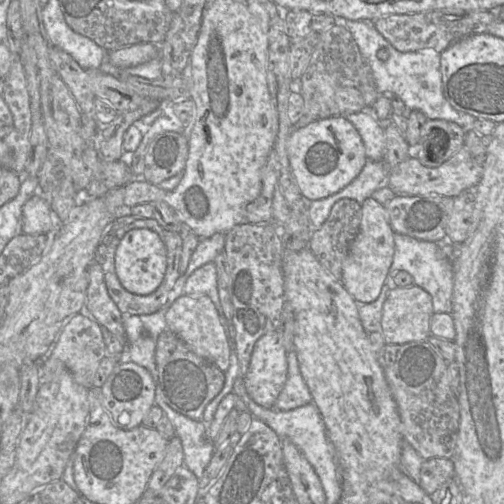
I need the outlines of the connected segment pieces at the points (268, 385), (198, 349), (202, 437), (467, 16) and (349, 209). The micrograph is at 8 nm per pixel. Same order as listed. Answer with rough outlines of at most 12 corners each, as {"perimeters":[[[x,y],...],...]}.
{"perimeters":[[[277,330],[255,343],[244,385],[273,408],[288,374]],[[204,294],[182,295],[167,328],[226,372],[230,347],[219,313]],[[159,405],[181,440],[184,466],[200,479],[215,453],[207,424]],[[441,9],[373,21],[400,52],[439,53],[487,33],[495,11]],[[337,201],[308,244],[340,282],[361,204]]]}

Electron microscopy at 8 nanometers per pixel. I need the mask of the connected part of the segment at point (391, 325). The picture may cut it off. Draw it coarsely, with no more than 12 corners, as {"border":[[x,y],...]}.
{"border":[[391,289],[383,304],[386,344],[431,335],[431,295]]}

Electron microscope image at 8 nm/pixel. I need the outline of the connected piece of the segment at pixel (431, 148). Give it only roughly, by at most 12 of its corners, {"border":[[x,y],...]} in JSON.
{"border":[[428,119],[409,156],[430,168],[464,147],[466,130]]}

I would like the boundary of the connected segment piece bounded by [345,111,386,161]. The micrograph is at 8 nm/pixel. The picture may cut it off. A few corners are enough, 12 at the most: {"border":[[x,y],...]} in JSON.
{"border":[[363,111],[345,117],[367,160],[385,161],[384,129]]}

